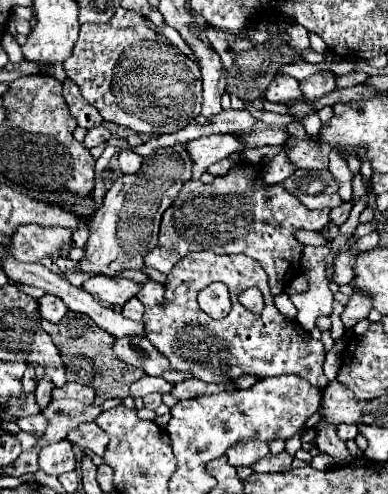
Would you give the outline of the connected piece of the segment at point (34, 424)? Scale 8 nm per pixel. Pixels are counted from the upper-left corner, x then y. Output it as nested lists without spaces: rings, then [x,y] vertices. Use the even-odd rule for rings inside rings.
[[[36,413],[36,415],[30,415],[30,417],[16,419],[16,425],[18,425],[22,431],[38,433],[38,431],[44,431],[44,429],[46,429],[46,419],[42,417],[42,413]]]

